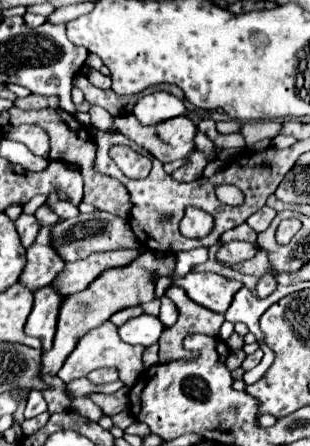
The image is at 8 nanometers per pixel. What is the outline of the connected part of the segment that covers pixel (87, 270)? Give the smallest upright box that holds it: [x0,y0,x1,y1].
[55,248,145,294]

